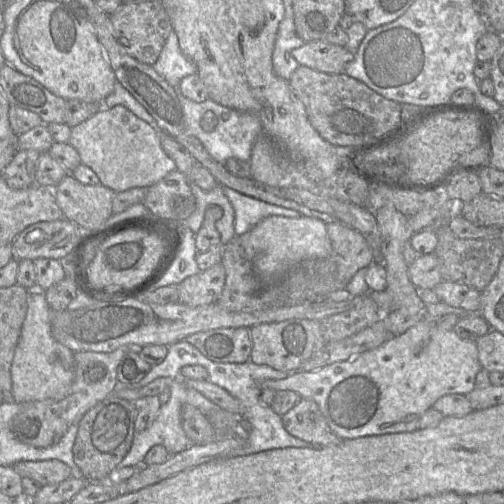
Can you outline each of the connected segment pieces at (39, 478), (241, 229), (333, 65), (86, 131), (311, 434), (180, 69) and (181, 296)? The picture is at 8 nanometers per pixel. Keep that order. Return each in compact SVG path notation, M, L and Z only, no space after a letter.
M57 459L20 461L12 467L22 478L31 478L42 486L60 483L72 476L71 468Z
M222 186L222 189L234 209L234 230L235 235L238 237L250 231L266 217L284 216L296 218L301 215L295 210L263 202L226 186Z
M325 41L307 42L292 50L291 56L301 66L328 74L342 73L346 64L354 59L354 53L344 46Z
M120 105L97 111L92 117L71 128L67 143L78 152L81 163L96 173L101 185L116 193L131 188L150 187L177 170L175 162L161 146L160 130L154 129Z
M302 399L296 406L281 416L284 428L294 437L312 444L334 446L343 441L332 432L317 404Z
M173 30L152 68L173 88L178 88L183 78L197 72L196 64L182 53L177 34Z
M218 263L186 278L178 285L178 302L190 307L216 302L223 290L225 277L225 269Z

